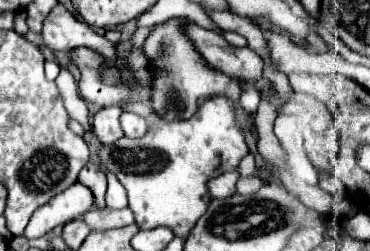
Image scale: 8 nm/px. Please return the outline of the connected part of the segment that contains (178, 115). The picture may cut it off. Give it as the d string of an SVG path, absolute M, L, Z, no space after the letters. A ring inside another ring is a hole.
M171 21L161 27L157 27L145 41L143 47L145 55L153 61L157 69L157 79L153 89L153 109L167 121L177 121L177 119L189 119L197 111L197 101L207 95L225 95L239 107L239 95L241 87L237 81L229 81L225 73L219 69L213 69L187 41L187 37L181 31L181 21Z

